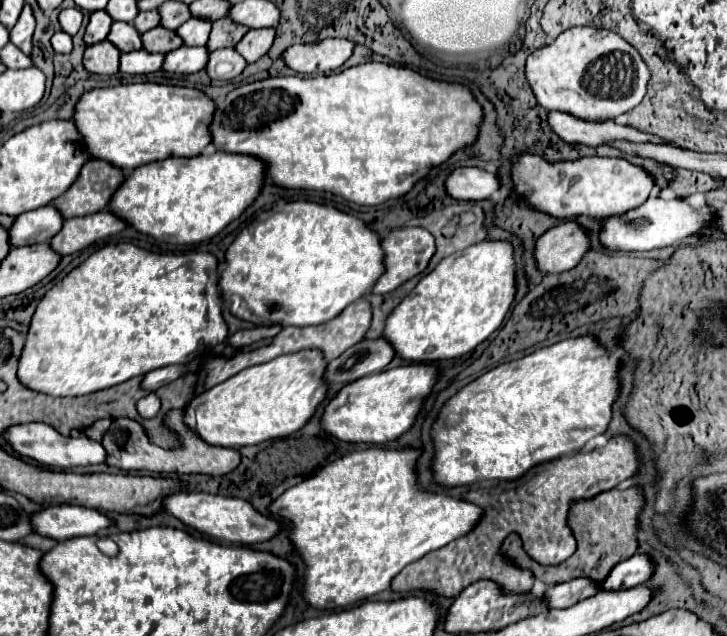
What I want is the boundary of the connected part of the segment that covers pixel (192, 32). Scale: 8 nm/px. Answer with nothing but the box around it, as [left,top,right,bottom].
[176,17,212,47]

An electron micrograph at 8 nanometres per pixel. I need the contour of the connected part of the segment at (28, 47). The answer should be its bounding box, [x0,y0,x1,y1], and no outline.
[10,5,36,55]

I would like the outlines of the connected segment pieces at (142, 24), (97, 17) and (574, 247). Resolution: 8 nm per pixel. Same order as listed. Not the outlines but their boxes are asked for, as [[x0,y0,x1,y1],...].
[[134,9,160,33],[84,11,112,45],[536,221,590,273]]

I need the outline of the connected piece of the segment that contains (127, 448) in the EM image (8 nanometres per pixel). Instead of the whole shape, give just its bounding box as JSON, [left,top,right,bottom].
[102,409,240,475]

